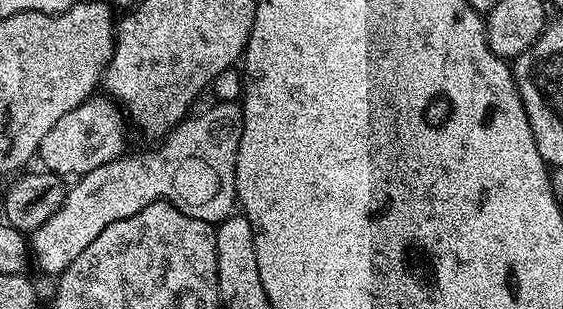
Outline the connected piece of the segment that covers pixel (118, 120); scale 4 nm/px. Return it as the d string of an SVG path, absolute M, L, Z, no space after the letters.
M94 96L89 98L83 104L78 106L72 112L67 112L43 136L43 141L38 150L39 162L48 173L58 174L64 178L81 177L87 172L94 171L95 168L102 167L105 163L111 163L115 159L124 155L125 148L125 120L122 111L118 108L117 104L105 96Z

